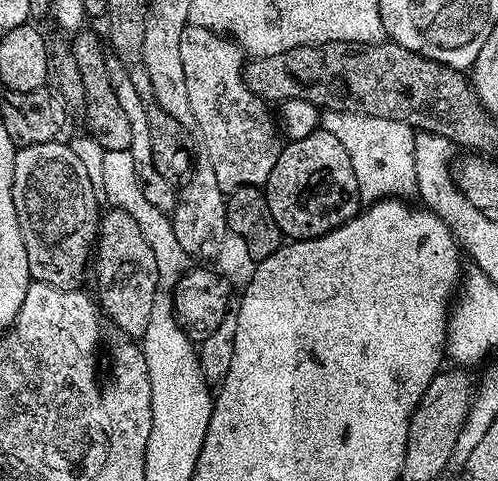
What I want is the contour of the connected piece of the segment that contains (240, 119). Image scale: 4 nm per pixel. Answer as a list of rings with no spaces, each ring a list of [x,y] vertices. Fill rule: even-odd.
[[[188,25],[181,36],[181,65],[185,67],[185,92],[189,92],[189,108],[193,108],[197,134],[203,137],[205,156],[213,164],[213,173],[217,176],[217,184],[221,184],[224,192],[230,192],[242,186],[266,187],[269,172],[273,172],[273,164],[277,164],[277,156],[281,149],[281,130],[271,119],[268,103],[258,98],[247,87],[243,79],[245,55],[238,42],[226,34],[218,34],[216,30]]]

